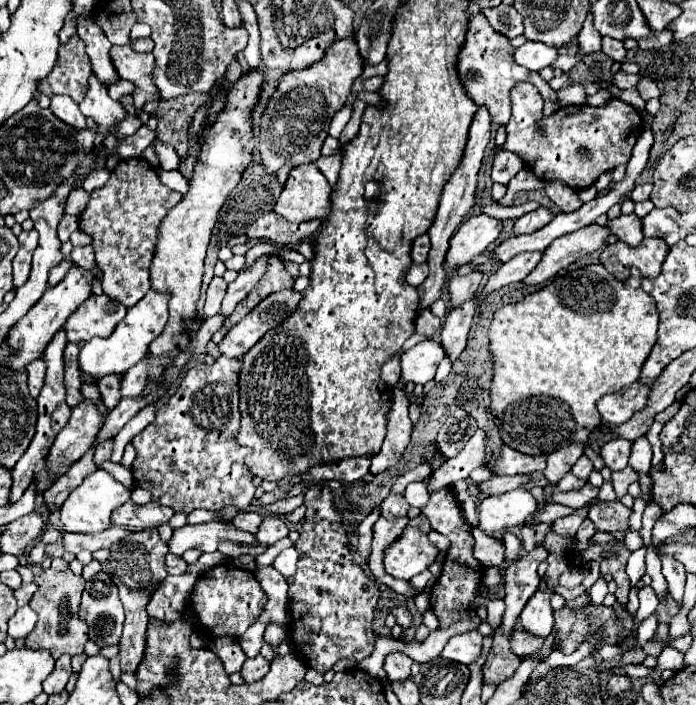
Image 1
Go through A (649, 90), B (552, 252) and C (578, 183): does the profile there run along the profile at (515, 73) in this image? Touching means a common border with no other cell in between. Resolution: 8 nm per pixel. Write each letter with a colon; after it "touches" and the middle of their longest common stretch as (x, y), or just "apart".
A: apart
B: apart
C: touches (511, 99)

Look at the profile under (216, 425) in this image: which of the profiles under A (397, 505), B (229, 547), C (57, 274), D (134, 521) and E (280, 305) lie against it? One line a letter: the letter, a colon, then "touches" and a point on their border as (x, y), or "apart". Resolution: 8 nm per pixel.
A: apart
B: apart
C: apart
D: touches (164, 505)
E: touches (230, 357)

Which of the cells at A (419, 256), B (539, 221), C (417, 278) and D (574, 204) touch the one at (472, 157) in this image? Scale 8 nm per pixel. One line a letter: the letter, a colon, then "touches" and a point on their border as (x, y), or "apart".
A: touches (429, 247)
B: apart
C: touches (427, 274)
D: apart

